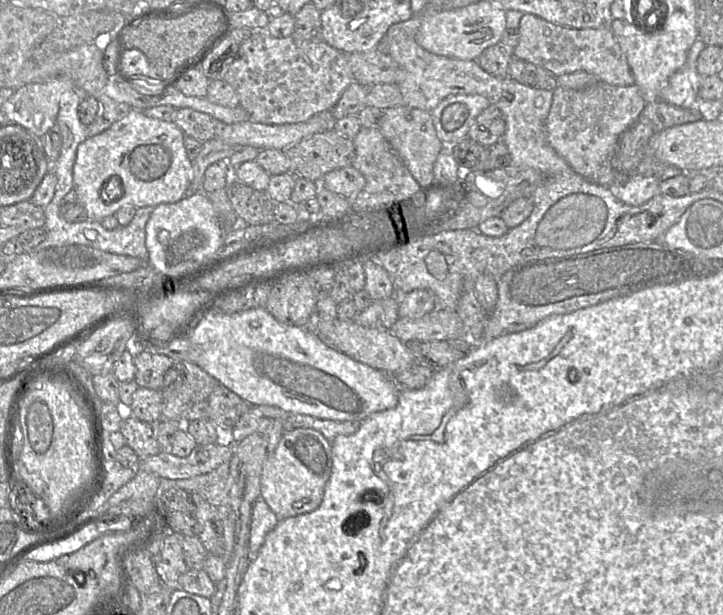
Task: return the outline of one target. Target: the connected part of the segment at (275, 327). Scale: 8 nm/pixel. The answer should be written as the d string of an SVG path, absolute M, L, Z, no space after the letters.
M265 307L251 308L232 314L224 313L219 309L210 311L198 322L197 326L189 335L188 340L192 344L192 350L189 354L189 361L196 363L209 375L215 378L219 384L236 393L240 398L252 406L269 405L278 407L288 412L310 415L326 420L362 421L373 413L395 407L398 402L399 390L398 386L396 386L396 383L392 381L393 374L386 374L350 358L335 348L328 347L320 340L316 333L309 331L305 327L291 326L277 321Z

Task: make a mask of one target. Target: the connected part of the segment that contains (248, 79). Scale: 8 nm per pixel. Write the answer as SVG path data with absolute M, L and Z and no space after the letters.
M266 30L254 31L249 39L239 44L236 55L222 68L222 79L233 87L239 98L239 105L248 113L250 120L263 124L290 124L304 122L322 111L331 110L336 105L346 88L355 81L349 65L348 54L333 48L325 41L312 42L294 36L275 38Z

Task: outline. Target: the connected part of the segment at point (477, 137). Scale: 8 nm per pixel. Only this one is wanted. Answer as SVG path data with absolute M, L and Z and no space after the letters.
M490 104L476 117L467 137L487 147L501 141L505 130L506 122L502 112L495 104Z

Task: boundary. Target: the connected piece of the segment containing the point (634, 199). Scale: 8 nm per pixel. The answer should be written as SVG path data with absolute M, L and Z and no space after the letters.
M632 173L618 186L610 185L612 193L623 203L640 206L660 193L660 180L655 176Z

